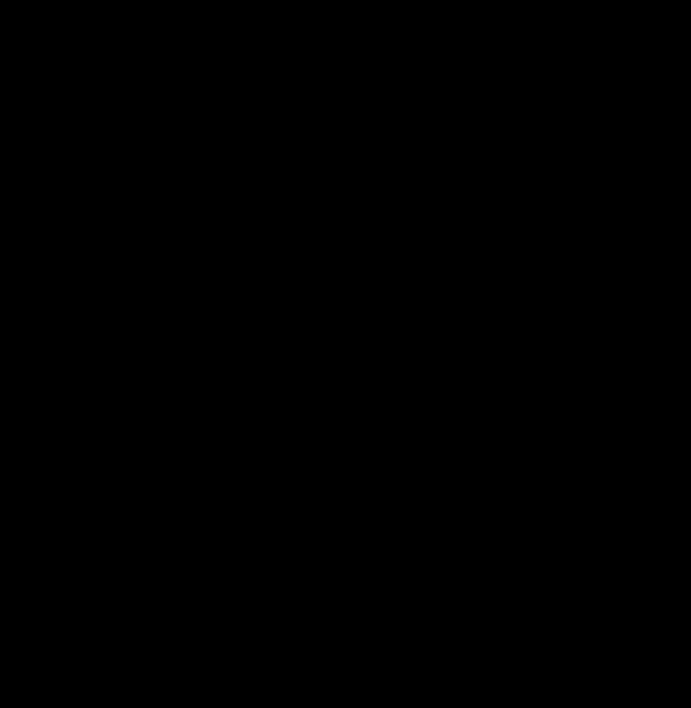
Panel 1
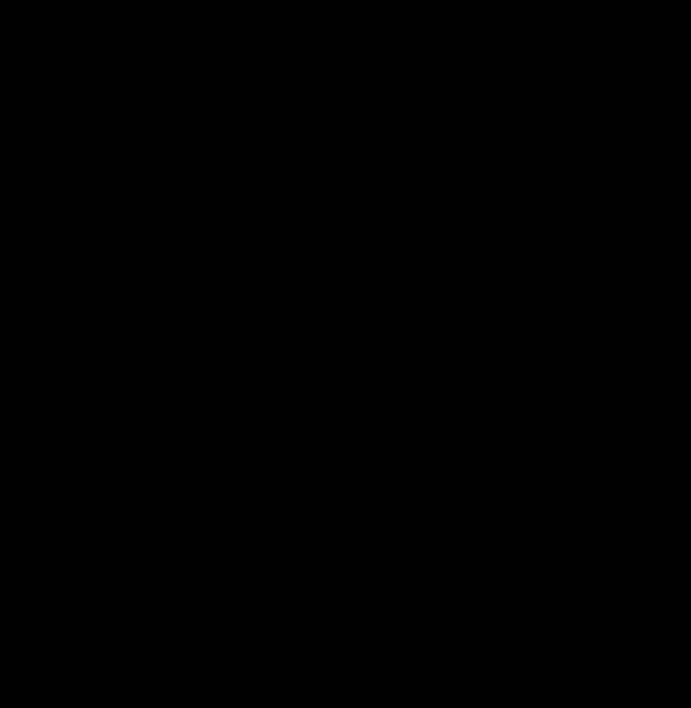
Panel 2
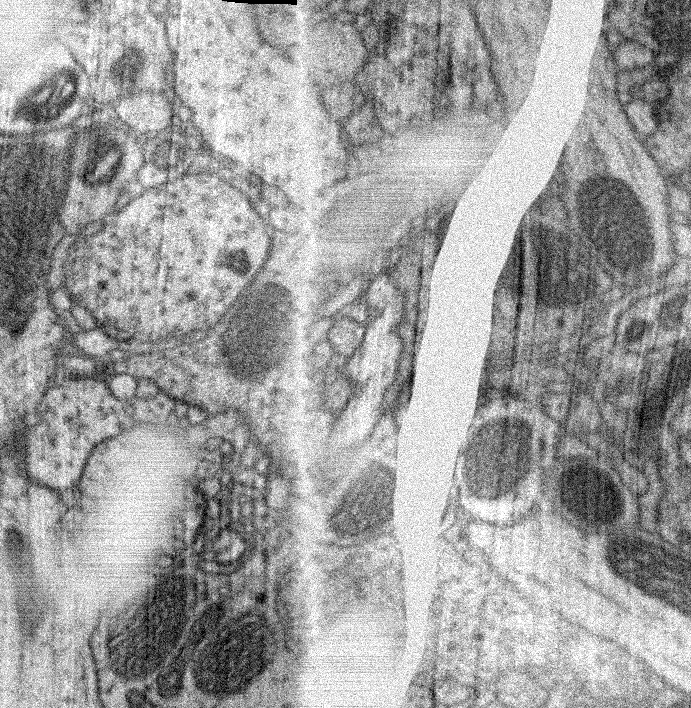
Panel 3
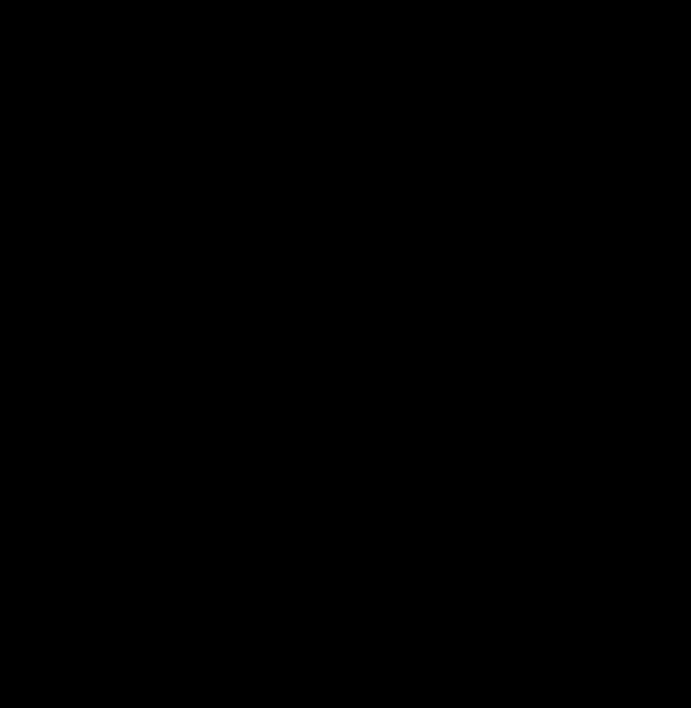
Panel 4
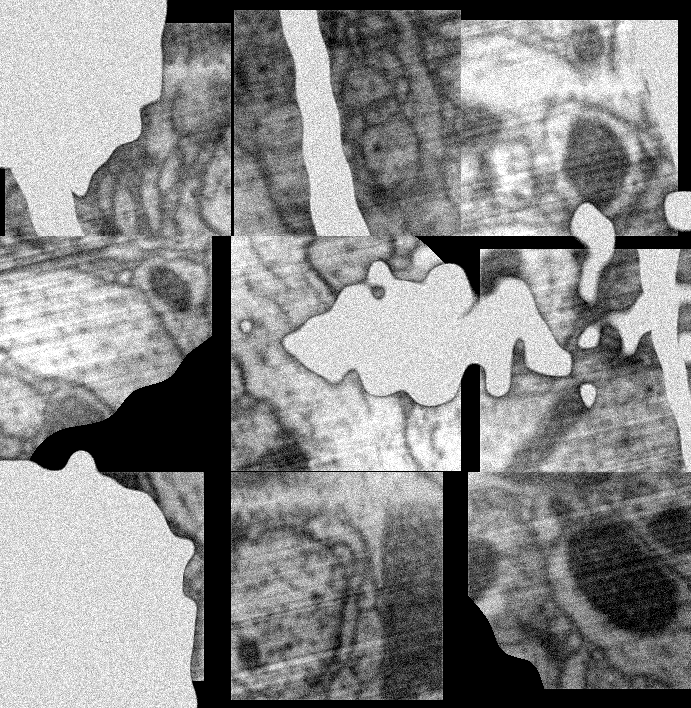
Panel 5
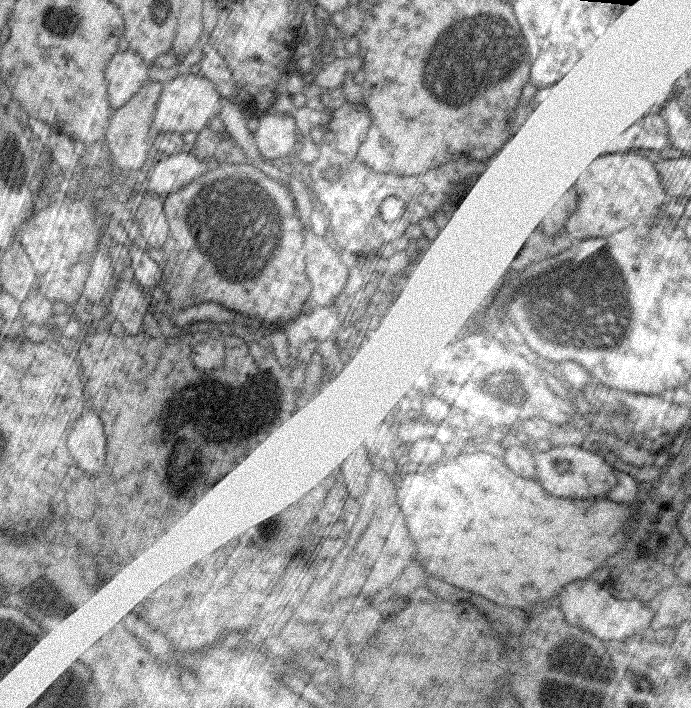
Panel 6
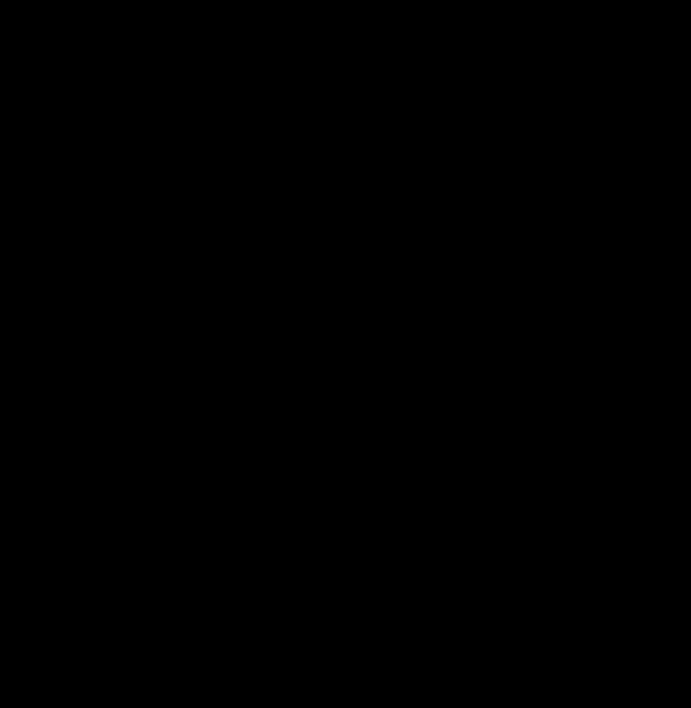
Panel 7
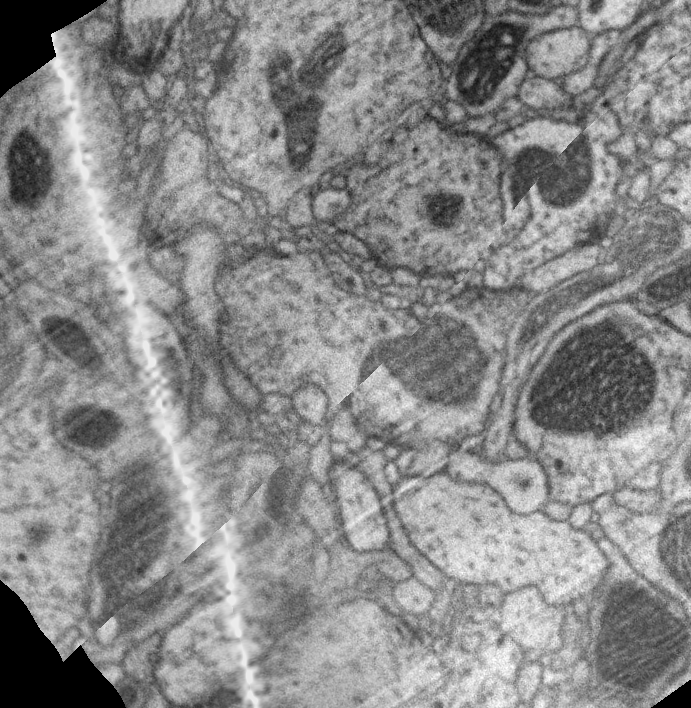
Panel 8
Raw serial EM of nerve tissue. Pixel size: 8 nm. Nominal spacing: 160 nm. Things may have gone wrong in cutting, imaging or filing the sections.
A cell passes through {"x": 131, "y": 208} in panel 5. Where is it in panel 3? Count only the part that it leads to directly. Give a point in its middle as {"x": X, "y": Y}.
{"x": 345, "y": 336}

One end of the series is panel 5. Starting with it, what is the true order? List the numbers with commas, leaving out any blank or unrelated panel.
5, 3, 8, 6

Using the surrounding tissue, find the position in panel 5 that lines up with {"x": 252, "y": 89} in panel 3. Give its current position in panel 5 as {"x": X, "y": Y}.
{"x": 68, "y": 340}

